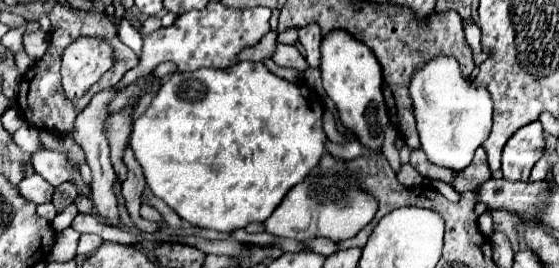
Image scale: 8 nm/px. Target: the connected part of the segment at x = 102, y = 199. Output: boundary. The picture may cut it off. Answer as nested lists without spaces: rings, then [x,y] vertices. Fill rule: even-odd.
[[[105,89],[101,93],[97,93],[89,105],[77,115],[75,119],[75,127],[73,127],[73,141],[85,151],[85,161],[87,165],[91,167],[91,191],[93,191],[93,203],[99,211],[99,215],[107,221],[119,221],[119,213],[117,213],[117,201],[115,201],[115,195],[111,191],[111,185],[115,181],[115,171],[113,171],[113,165],[111,165],[111,159],[109,159],[109,143],[107,143],[107,137],[105,137],[105,119],[107,119],[107,103],[113,99],[115,95],[115,89]]]

